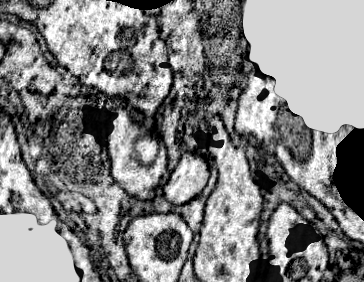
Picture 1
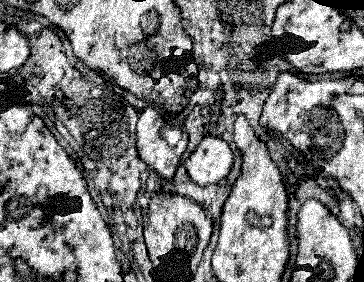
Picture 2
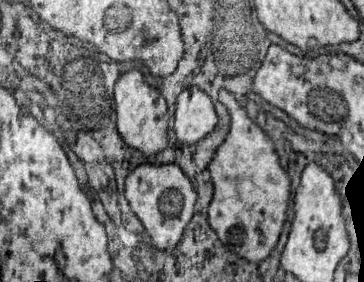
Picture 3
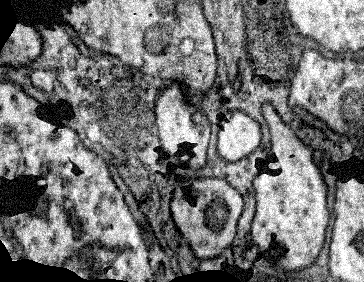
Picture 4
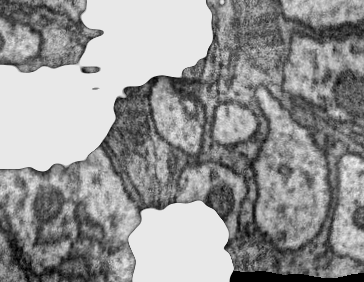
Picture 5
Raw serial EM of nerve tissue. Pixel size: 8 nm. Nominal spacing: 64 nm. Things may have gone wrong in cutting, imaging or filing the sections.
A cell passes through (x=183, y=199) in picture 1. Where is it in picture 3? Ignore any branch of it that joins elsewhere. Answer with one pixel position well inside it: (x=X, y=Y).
(x=196, y=116)

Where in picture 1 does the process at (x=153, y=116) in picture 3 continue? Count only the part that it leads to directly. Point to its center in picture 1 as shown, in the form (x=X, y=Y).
(x=140, y=182)

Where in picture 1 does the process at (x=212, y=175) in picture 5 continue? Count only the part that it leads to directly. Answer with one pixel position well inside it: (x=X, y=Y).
(x=158, y=243)

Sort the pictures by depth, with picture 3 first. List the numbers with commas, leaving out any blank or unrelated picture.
3, 4, 5, 2, 1

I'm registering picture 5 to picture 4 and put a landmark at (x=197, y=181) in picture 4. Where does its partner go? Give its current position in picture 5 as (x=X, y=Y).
(x=198, y=166)

